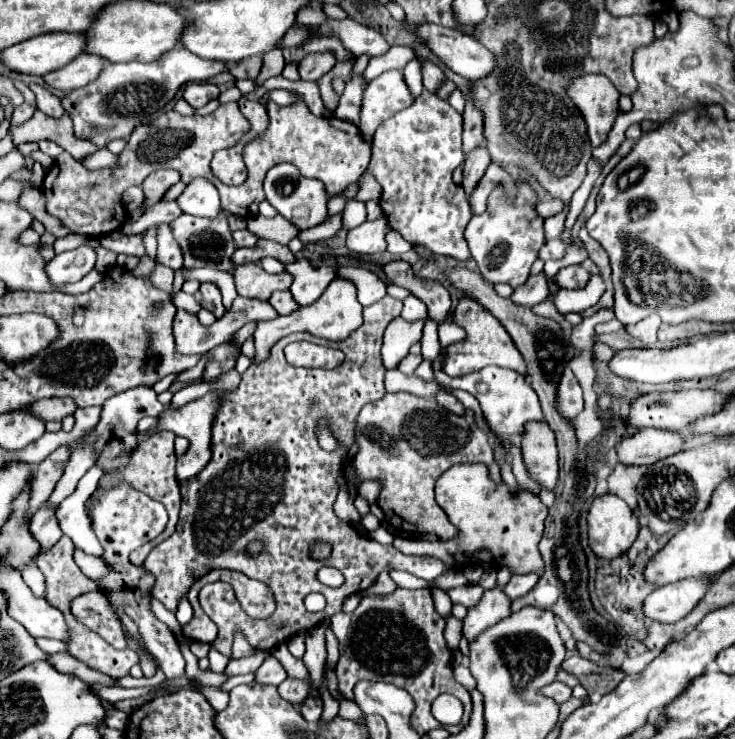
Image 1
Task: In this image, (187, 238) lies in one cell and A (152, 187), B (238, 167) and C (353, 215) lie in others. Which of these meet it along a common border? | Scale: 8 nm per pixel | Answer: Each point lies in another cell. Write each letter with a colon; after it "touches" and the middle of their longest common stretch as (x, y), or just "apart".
A: apart
B: apart
C: apart

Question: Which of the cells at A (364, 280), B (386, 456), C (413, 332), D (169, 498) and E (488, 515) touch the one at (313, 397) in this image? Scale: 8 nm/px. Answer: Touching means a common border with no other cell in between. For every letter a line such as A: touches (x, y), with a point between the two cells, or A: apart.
A: touches (375, 302)
B: touches (359, 413)
C: touches (382, 343)
D: touches (174, 526)
E: touches (416, 555)

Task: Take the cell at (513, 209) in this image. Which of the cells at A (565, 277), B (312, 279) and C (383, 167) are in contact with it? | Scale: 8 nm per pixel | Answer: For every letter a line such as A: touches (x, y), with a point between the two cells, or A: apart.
A: apart
B: apart
C: touches (465, 239)

